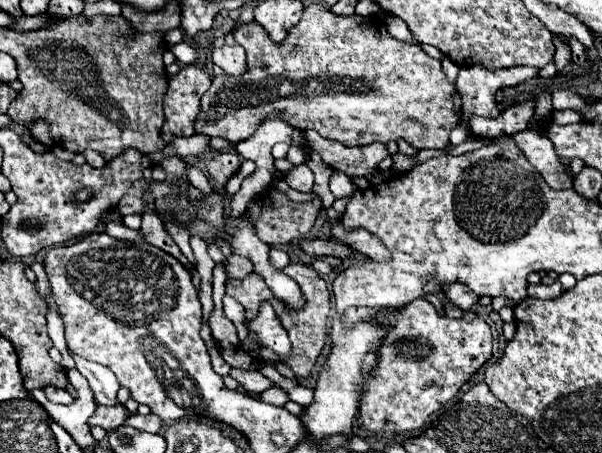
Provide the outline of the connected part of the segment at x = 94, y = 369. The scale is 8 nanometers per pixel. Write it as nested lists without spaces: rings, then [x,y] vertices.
[[[69,351],[69,355],[75,359],[75,367],[79,371],[83,371],[83,375],[87,377],[87,381],[89,381],[93,393],[95,393],[95,401],[99,405],[117,405],[119,383],[115,379],[115,375],[111,373],[111,369],[107,369],[99,363],[85,361],[83,357],[75,355],[73,351]]]

